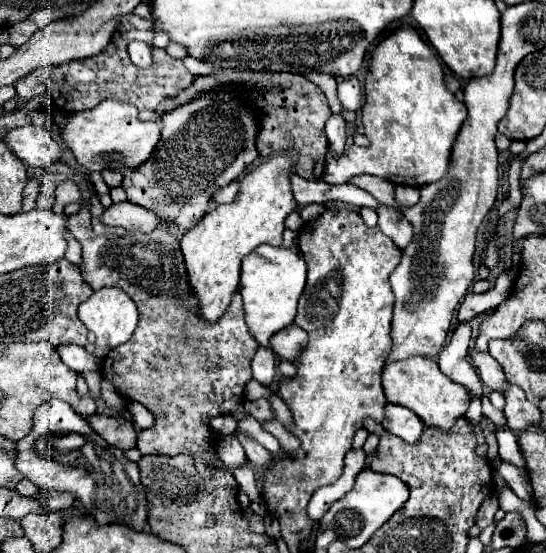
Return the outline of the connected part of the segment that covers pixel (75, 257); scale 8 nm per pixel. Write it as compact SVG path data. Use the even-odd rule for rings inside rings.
M68 236L68 252L64 254L64 258L76 266L82 264L82 252L76 250L76 238L74 236Z

